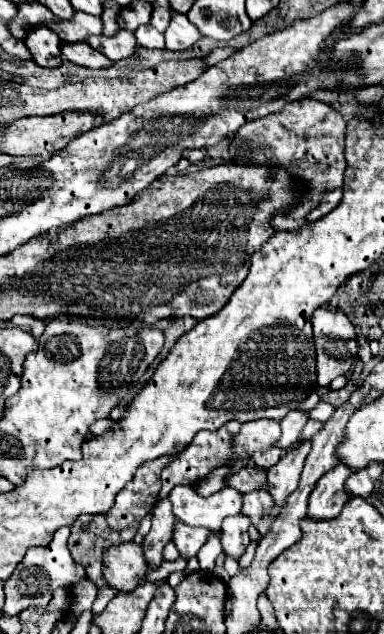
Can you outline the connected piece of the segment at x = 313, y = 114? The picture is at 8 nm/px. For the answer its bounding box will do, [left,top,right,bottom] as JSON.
[231,98,345,232]

